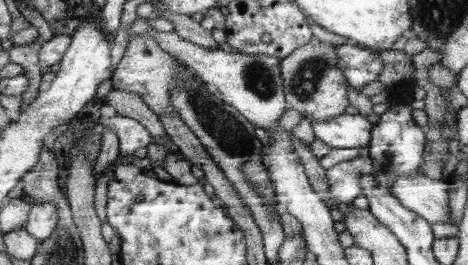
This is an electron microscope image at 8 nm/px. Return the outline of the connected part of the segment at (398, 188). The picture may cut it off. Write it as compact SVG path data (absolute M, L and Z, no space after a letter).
M420 170L410 176L399 176L390 193L399 202L431 224L452 224L450 217L449 189L443 179L433 180Z

